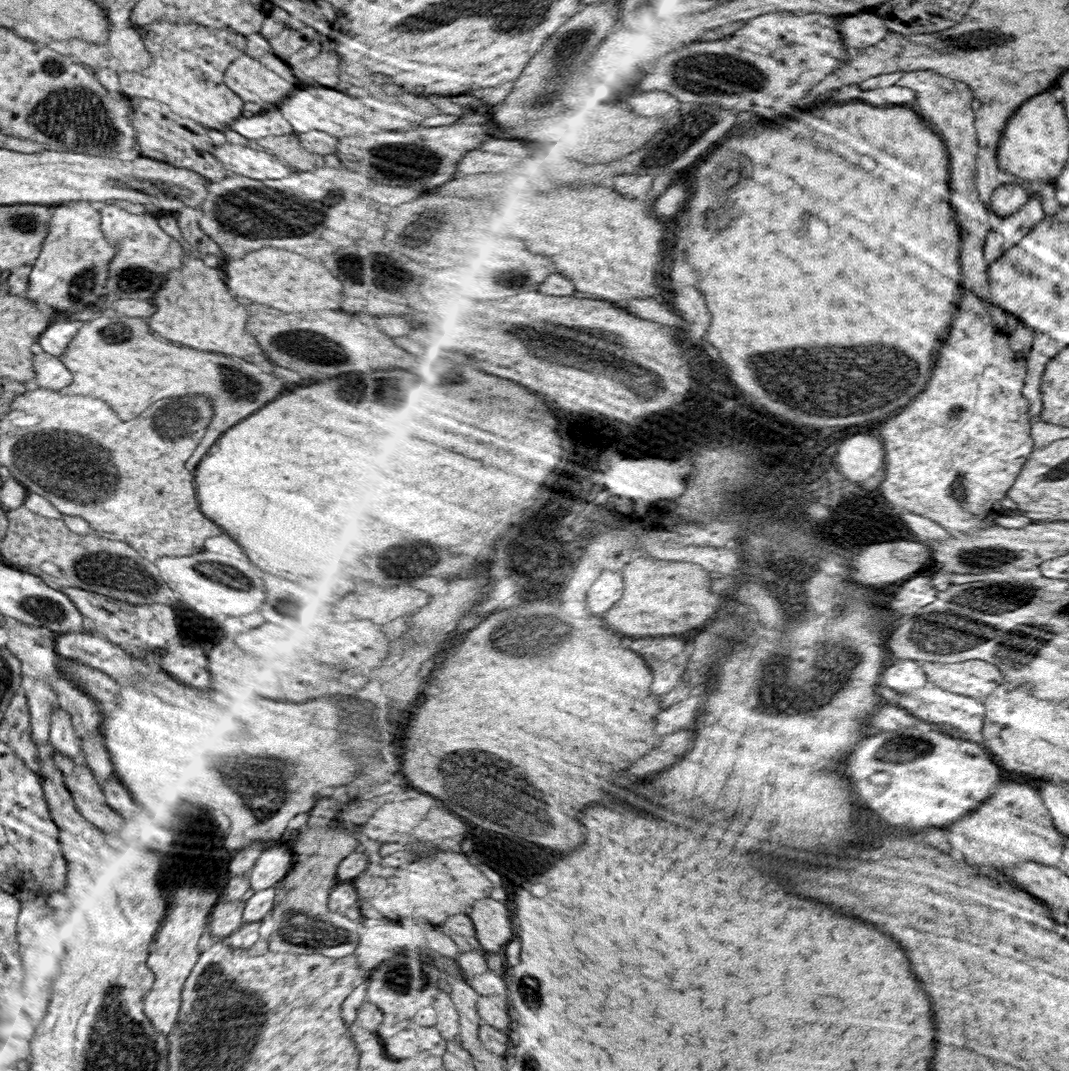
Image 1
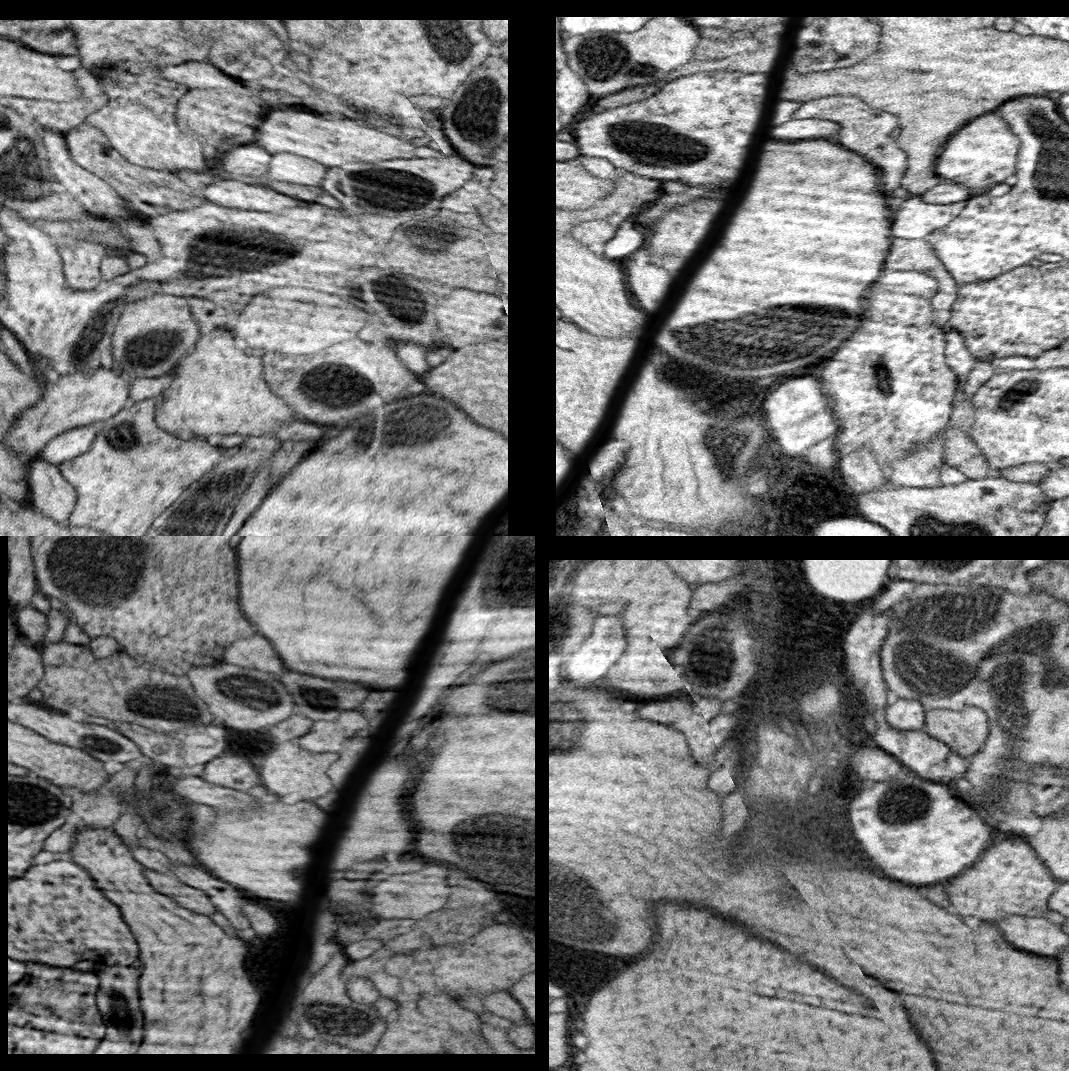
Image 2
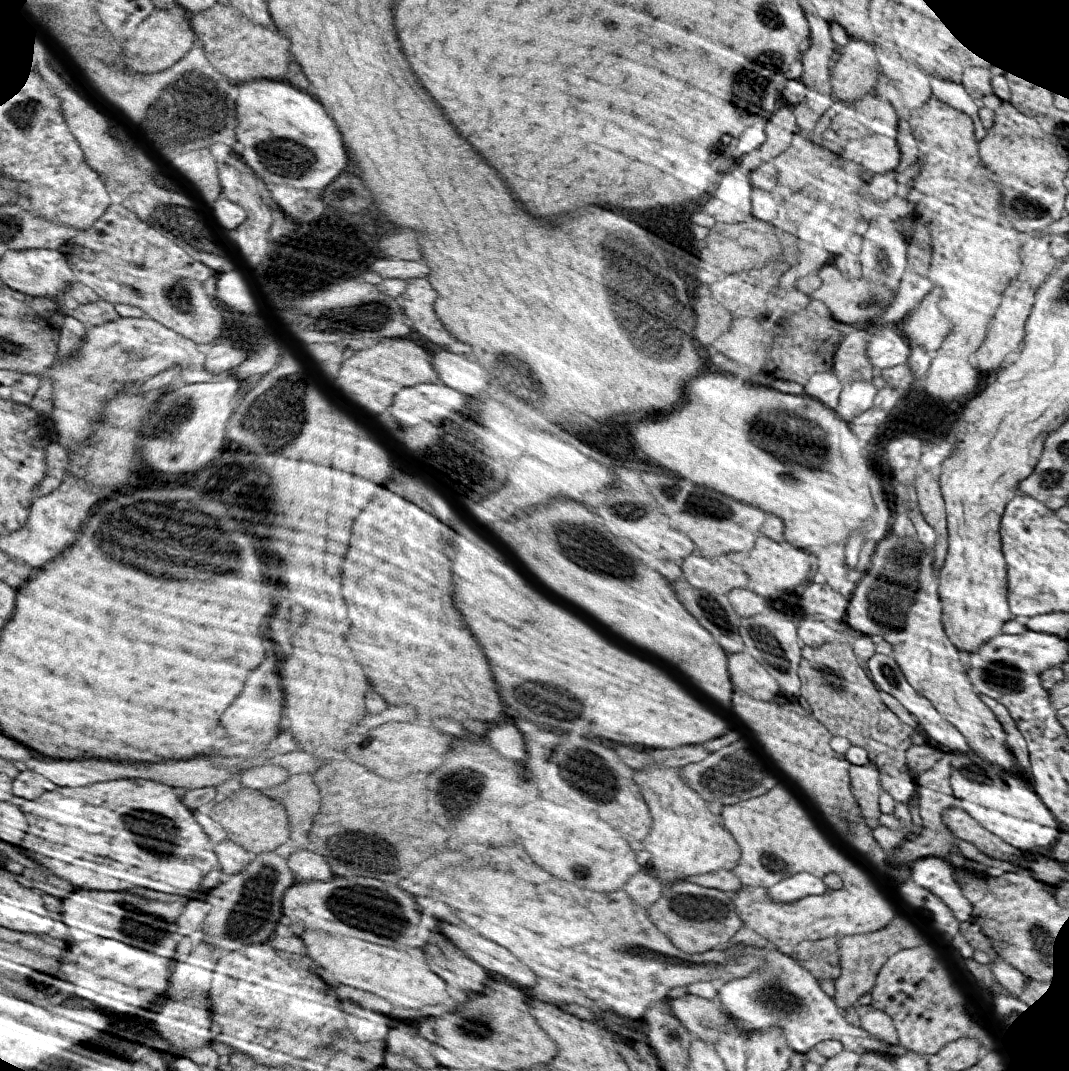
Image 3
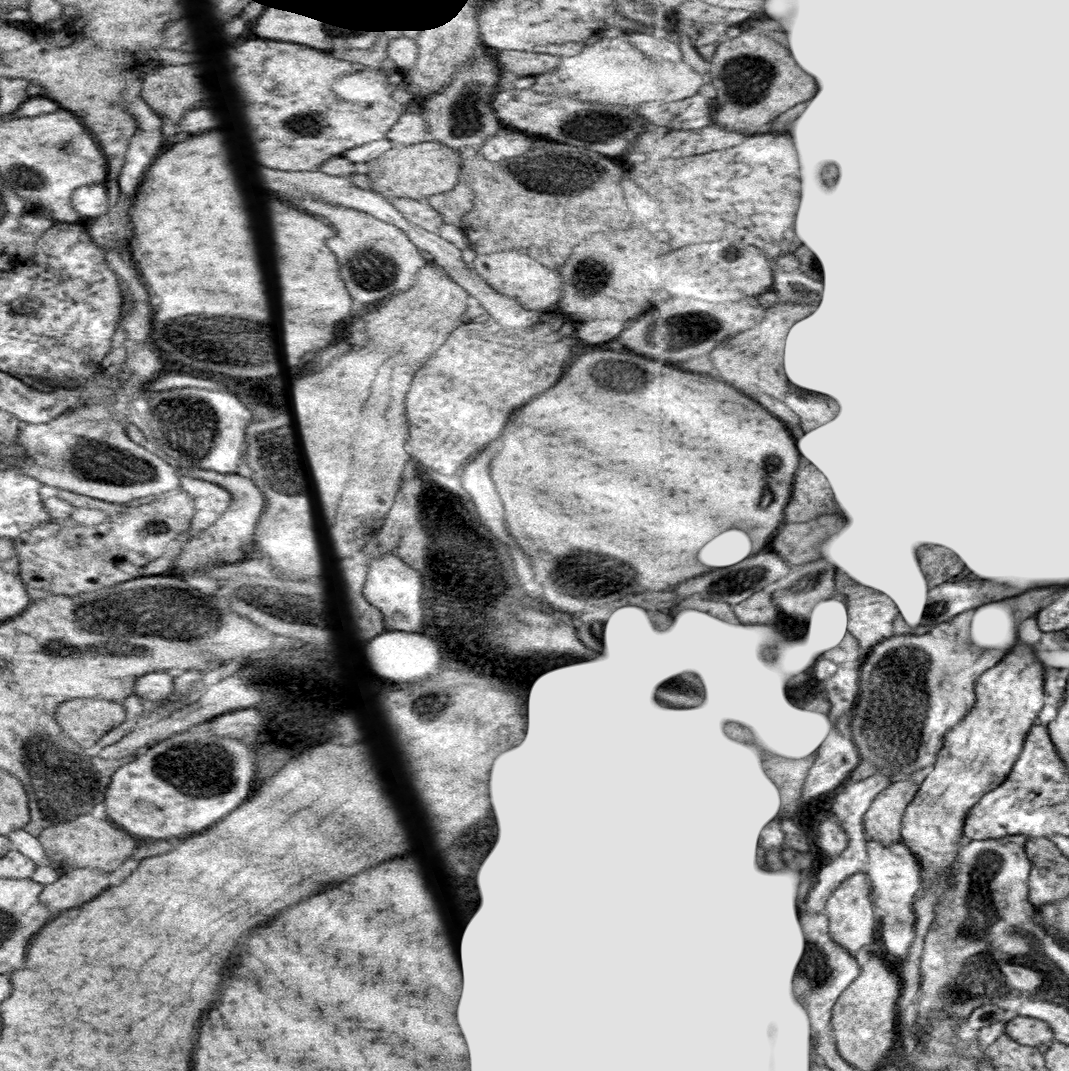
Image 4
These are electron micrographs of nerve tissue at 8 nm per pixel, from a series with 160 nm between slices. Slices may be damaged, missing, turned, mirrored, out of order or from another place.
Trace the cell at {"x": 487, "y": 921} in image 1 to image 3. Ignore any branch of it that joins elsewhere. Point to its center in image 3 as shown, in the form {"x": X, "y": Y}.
{"x": 730, "y": 198}

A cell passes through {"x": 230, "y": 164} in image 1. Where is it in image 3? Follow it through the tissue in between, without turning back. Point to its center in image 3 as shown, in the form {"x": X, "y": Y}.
{"x": 471, "y": 941}

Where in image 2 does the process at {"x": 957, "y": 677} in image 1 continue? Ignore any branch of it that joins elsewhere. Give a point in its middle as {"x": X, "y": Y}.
{"x": 965, "y": 730}

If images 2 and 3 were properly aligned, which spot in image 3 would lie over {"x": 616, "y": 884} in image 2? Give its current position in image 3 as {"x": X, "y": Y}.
{"x": 587, "y": 276}

